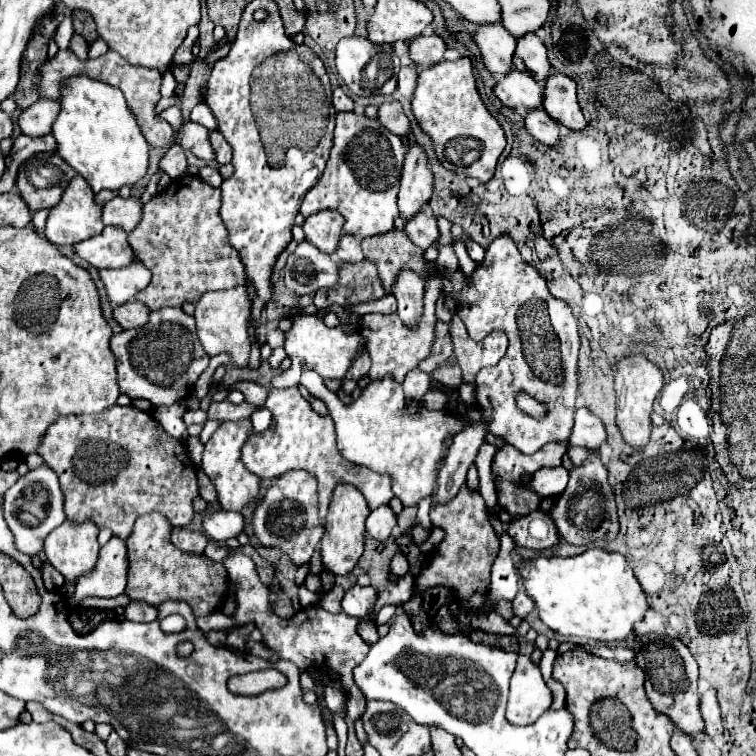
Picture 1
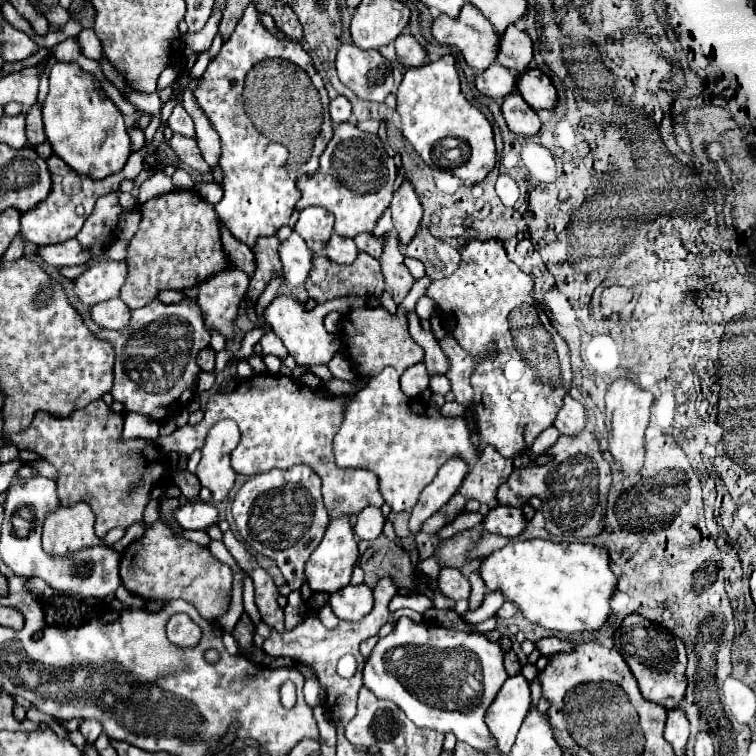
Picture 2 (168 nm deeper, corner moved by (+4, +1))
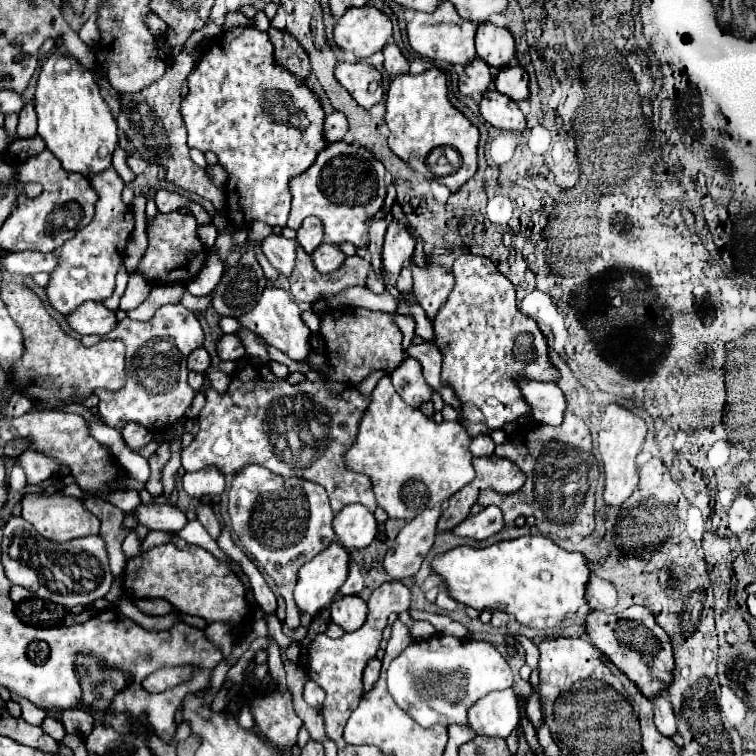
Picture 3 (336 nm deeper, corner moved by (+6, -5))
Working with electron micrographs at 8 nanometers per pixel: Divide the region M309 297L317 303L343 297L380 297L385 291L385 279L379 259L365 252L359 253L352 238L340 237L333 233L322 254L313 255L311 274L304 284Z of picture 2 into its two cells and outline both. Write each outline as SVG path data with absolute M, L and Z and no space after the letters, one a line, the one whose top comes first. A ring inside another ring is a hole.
M333 233L323 253L337 264L350 265L358 257L359 250L352 238L340 237Z
M365 252L359 253L350 265L337 264L322 253L313 255L312 271L304 286L312 300L324 303L343 297L380 297L385 291L385 279L379 259L372 258Z

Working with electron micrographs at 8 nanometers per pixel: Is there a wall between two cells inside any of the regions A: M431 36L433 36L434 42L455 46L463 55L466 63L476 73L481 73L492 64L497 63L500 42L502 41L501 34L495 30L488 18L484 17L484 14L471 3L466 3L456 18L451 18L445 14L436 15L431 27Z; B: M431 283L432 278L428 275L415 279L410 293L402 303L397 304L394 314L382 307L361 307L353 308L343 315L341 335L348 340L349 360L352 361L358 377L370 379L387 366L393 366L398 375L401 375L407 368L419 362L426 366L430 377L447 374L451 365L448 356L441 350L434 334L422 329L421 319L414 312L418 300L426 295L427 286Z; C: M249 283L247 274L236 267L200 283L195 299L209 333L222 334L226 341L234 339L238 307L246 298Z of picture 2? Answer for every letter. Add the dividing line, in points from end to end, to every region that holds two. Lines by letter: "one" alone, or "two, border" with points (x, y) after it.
A: one
B: two, border (413, 312), (407, 316), (408, 329), (414, 340), (423, 349), (423, 361)
C: one

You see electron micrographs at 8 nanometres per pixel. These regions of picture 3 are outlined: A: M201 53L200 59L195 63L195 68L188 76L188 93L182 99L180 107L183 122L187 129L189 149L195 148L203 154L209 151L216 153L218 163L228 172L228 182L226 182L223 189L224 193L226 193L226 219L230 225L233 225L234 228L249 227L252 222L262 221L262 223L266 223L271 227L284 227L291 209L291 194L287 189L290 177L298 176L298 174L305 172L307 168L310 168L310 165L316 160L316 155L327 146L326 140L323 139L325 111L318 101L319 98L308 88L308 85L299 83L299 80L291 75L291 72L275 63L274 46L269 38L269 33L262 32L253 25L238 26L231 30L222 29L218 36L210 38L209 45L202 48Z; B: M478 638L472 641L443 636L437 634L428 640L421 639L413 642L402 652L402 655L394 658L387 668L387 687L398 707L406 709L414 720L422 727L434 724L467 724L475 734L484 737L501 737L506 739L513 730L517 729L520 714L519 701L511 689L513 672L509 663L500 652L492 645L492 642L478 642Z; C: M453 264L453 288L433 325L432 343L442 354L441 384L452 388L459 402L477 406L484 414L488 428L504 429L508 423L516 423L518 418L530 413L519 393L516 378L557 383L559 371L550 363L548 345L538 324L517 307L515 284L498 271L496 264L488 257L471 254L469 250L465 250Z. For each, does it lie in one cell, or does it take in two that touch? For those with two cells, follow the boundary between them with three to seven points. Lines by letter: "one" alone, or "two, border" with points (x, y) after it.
A: one
B: two, border (510, 687), (492, 690), (480, 697), (466, 710), (467, 722)
C: one

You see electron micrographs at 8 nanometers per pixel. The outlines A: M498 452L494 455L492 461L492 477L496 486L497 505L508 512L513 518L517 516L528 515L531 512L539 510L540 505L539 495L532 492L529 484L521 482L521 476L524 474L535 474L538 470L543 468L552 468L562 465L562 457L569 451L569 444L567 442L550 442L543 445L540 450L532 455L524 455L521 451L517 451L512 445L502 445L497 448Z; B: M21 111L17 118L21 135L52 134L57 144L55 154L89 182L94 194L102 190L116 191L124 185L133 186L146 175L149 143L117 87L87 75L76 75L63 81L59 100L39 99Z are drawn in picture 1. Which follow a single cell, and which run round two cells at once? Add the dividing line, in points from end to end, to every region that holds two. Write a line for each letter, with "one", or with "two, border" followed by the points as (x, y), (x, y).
A: one
B: two, border (59, 100), (59, 110), (51, 122), (51, 133)

